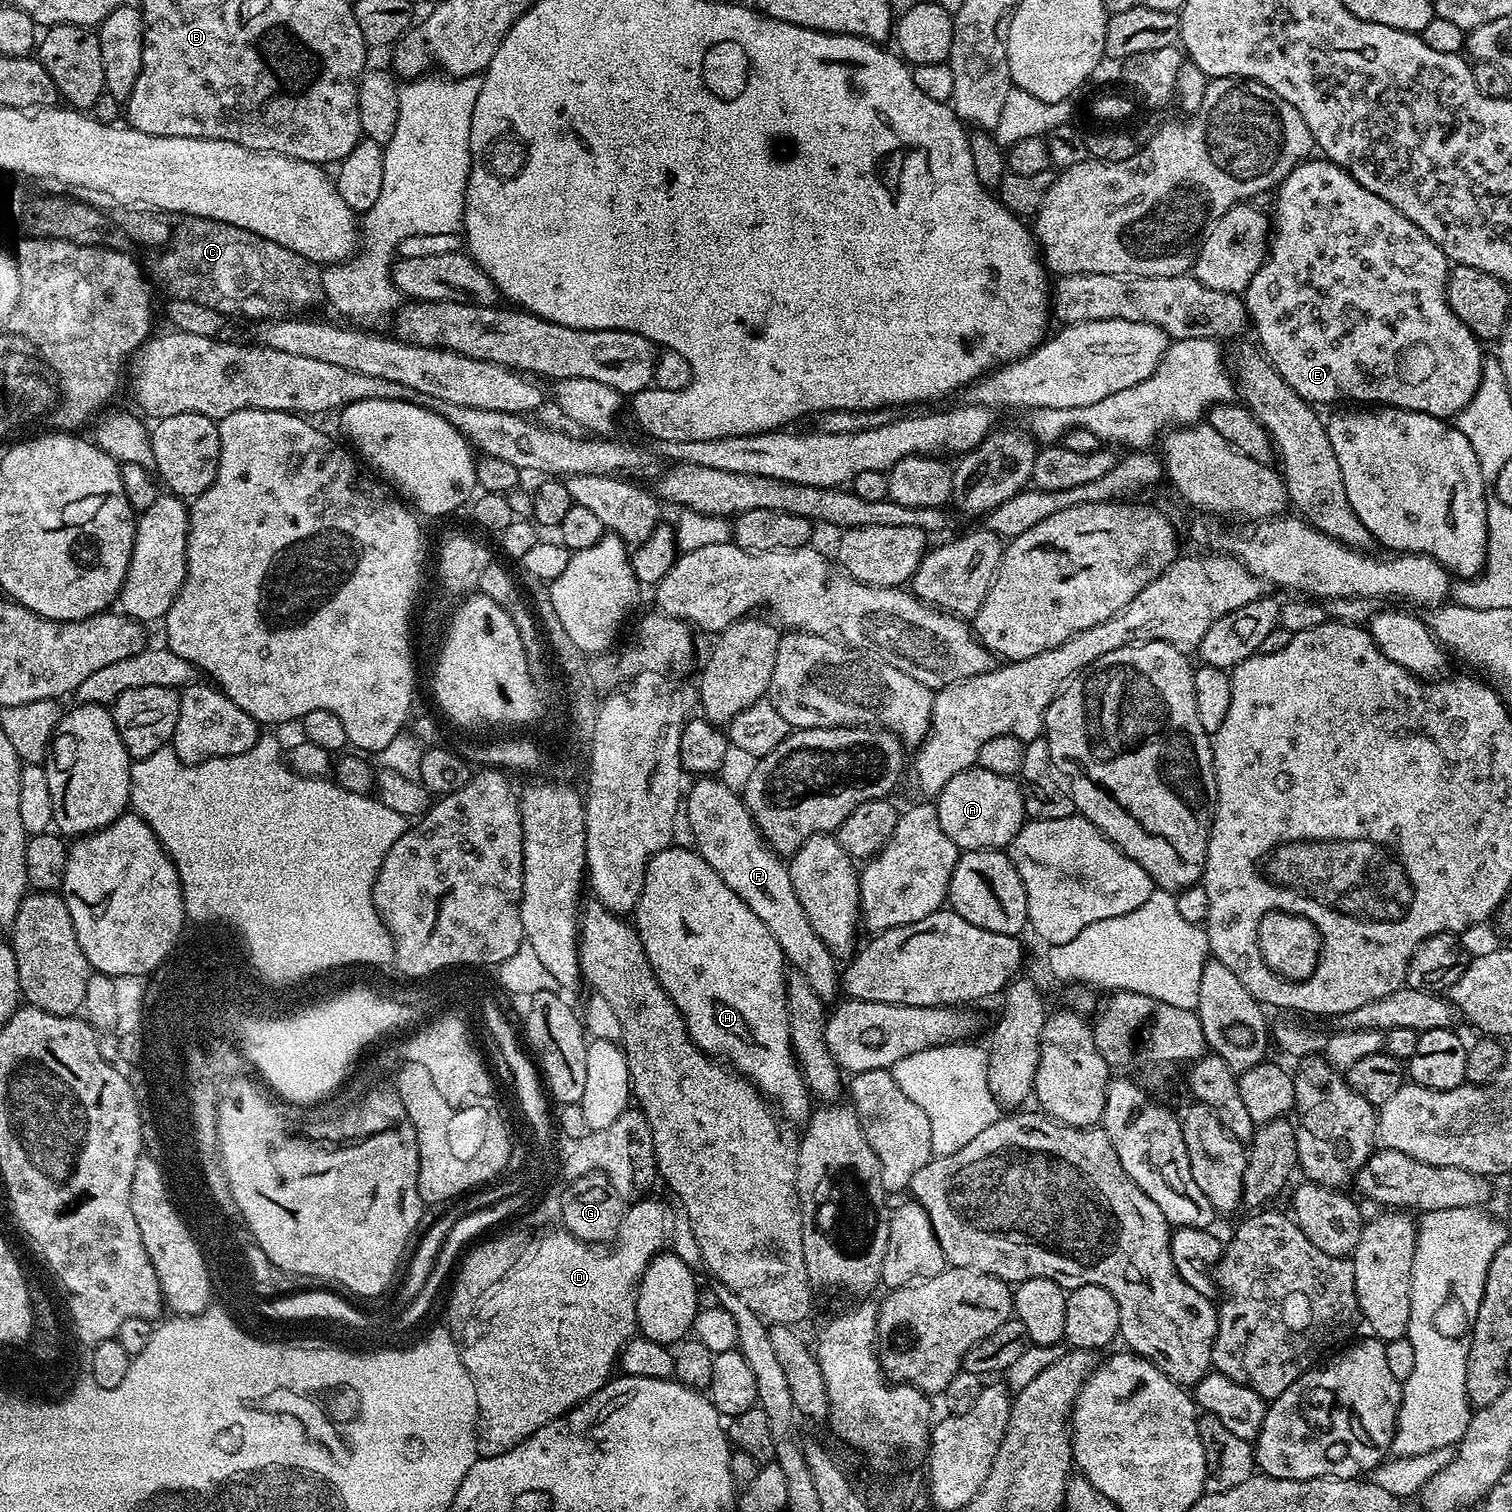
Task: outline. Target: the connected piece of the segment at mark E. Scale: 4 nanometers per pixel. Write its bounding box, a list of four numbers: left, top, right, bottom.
[1242,158,1485,420]

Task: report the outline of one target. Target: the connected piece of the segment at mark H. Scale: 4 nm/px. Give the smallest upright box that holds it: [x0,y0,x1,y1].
[634,847,814,1121]

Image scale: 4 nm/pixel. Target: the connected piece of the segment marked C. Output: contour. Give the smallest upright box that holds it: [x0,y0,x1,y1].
[122,210,324,322]

